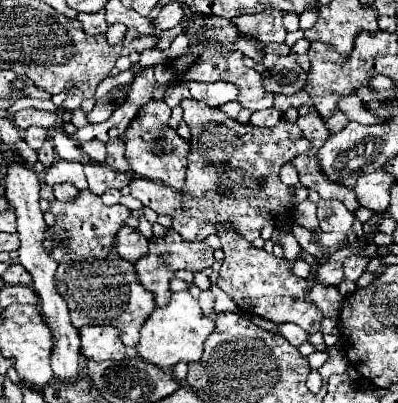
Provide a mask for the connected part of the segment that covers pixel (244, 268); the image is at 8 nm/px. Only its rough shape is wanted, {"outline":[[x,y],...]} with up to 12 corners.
{"outline":[[219,228],[217,286],[243,312],[319,332],[291,262]]}

